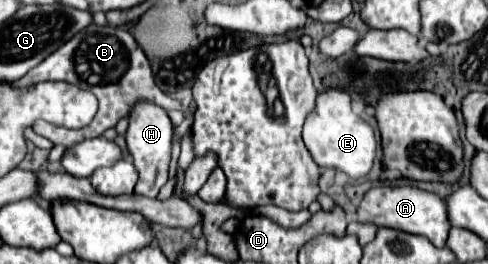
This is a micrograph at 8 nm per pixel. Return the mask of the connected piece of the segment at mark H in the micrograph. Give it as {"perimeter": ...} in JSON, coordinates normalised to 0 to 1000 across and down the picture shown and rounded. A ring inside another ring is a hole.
{"perimeter":[[[279,383],[262,428],[258,542],[275,602],[275,633],[287,655],[279,731],[295,746],[320,746],[328,708],[344,686],[344,625],[348,625],[348,572],[352,572],[352,466],[344,428],[332,405],[320,405],[316,390]]]}

